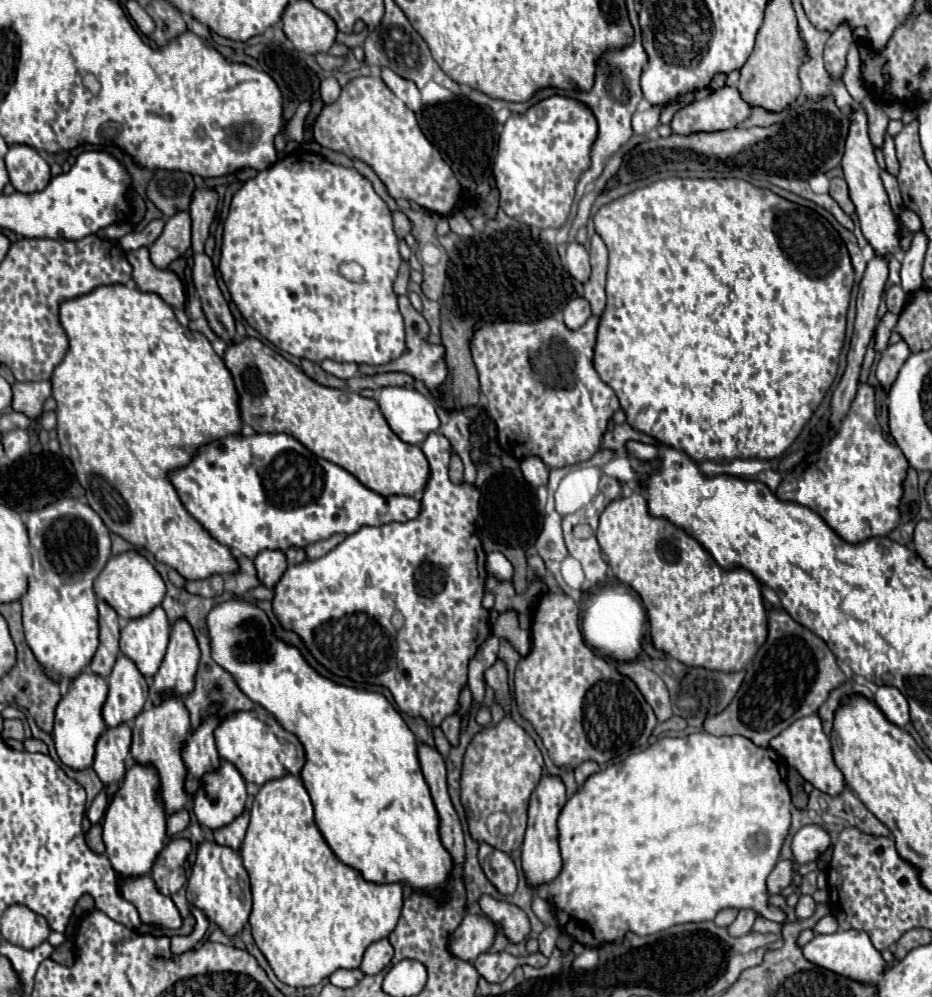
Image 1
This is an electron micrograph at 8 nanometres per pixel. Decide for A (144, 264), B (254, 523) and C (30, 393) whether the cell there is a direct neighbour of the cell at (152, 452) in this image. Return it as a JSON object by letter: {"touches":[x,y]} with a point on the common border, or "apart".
{"A":{"touches":[154,293]},"B":{"touches":[180,498]},"C":{"touches":[51,388]}}

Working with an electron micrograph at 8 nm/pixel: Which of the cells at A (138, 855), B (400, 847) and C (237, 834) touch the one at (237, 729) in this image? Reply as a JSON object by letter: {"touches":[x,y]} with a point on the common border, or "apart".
{"A":"apart","B":{"touches":[290,733]},"C":"apart"}

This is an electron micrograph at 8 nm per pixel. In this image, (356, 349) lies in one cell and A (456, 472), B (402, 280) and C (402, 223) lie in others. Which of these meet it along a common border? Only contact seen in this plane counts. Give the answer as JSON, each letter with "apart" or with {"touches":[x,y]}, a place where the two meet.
{"A":"apart","B":{"touches":[395,279]},"C":{"touches":[393,227]}}

